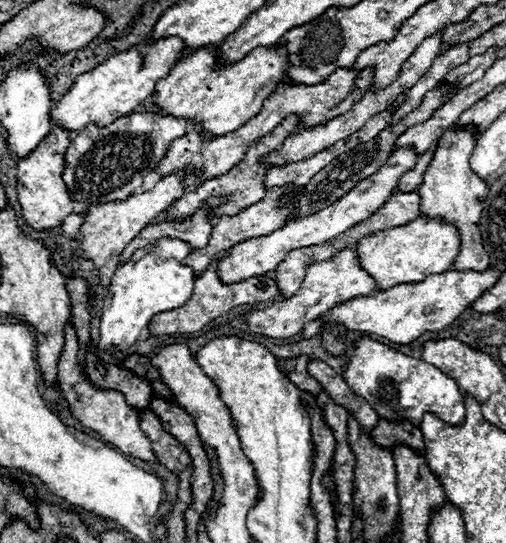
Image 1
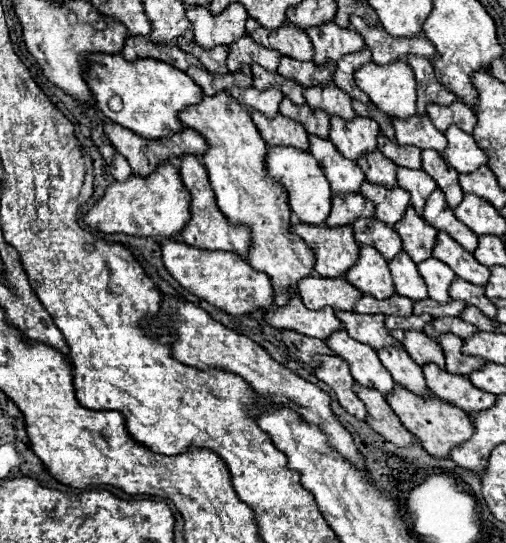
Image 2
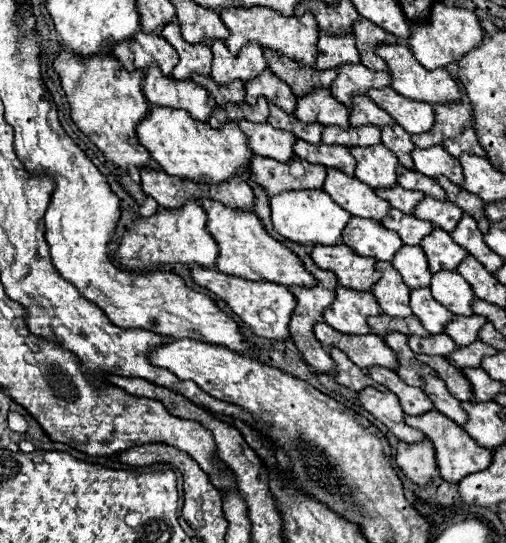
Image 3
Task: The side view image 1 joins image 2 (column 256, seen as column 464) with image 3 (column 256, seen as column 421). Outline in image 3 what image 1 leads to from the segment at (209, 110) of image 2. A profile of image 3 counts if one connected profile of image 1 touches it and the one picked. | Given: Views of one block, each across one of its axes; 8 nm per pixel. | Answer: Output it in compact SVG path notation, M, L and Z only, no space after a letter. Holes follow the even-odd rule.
M252 184L252 188L254 188L254 194L256 194L256 214L258 214L258 218L264 222L264 228L266 228L276 240L284 242L284 240L280 238L280 234L274 232L272 222L270 222L270 198L268 198L264 192L260 192L260 186Z

